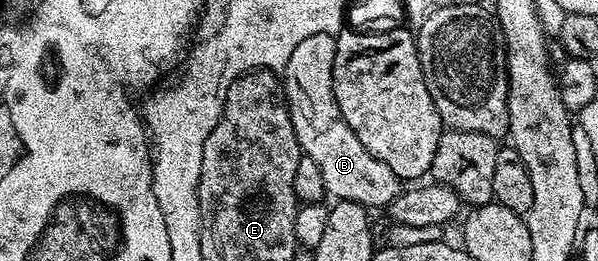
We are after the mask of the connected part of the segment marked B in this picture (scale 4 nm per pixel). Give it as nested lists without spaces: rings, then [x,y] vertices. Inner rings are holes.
[[[313,33],[313,37],[305,37],[305,41],[293,49],[287,66],[281,71],[283,98],[287,101],[299,147],[306,158],[317,161],[317,169],[321,169],[321,178],[325,180],[327,195],[335,201],[359,203],[368,209],[383,209],[405,187],[393,169],[385,165],[385,161],[377,161],[377,157],[373,157],[369,149],[357,141],[357,133],[353,133],[345,117],[341,117],[341,109],[333,93],[335,41],[334,35]]]

